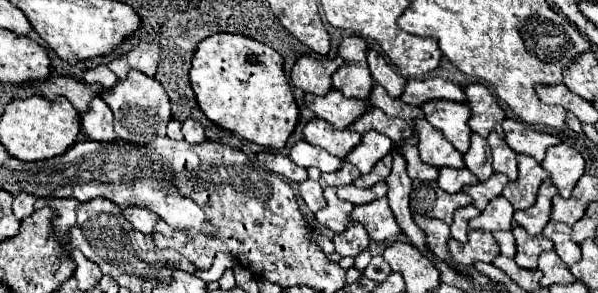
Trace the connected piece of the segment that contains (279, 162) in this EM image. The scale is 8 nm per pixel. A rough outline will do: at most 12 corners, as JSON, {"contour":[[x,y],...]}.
{"contour":[[263,151],[257,155],[261,163],[283,179],[301,183],[307,169],[297,167],[281,153]]}

